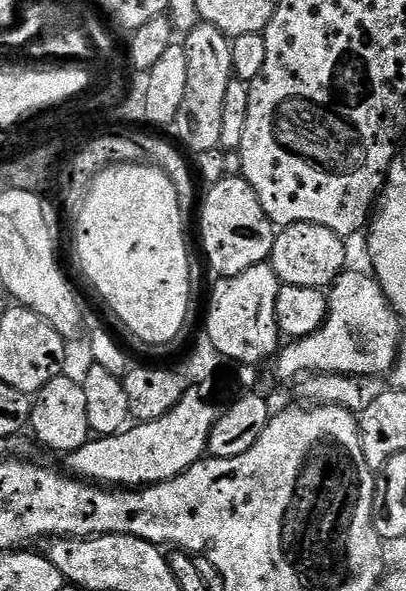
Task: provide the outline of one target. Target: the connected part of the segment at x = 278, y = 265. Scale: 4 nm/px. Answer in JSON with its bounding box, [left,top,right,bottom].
[271,223,346,291]

